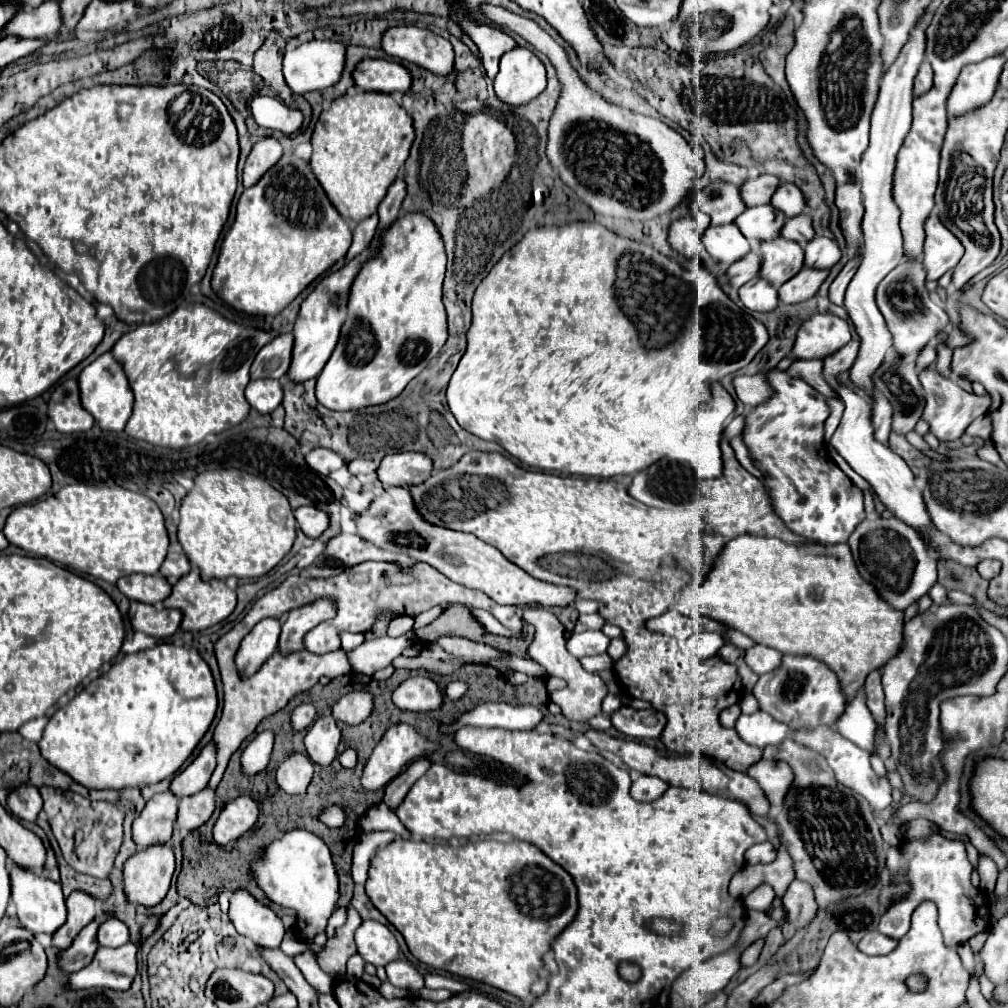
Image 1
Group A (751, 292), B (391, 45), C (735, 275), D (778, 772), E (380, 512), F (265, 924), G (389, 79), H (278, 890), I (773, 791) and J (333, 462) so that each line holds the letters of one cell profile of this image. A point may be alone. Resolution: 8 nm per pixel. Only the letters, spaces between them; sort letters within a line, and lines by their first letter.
A
B
C
D I
E
F
G
H
J

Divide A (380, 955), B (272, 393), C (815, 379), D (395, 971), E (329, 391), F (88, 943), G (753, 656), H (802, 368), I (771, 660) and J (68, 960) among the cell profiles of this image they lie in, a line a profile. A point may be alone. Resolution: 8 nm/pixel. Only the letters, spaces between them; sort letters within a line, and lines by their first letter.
A
B
C H
D
E
F J
G I

